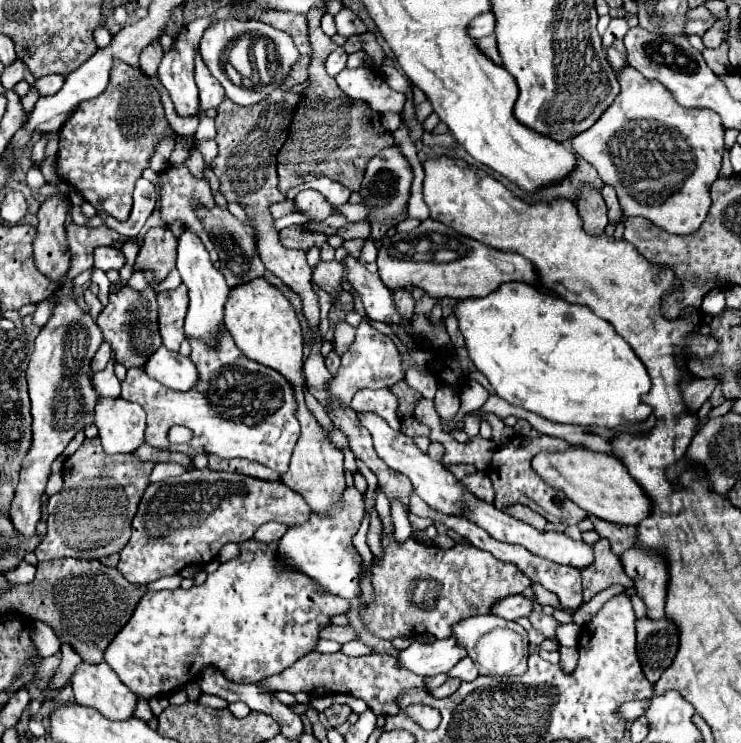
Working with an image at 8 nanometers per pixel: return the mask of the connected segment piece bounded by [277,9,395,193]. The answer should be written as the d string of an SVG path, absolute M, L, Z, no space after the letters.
M311 9L307 17L309 17L309 41L315 51L313 61L309 65L311 87L305 91L305 97L295 111L289 139L285 141L283 149L277 155L279 191L287 193L289 189L315 177L331 177L341 185L345 185L347 189L359 191L369 159L373 159L373 155L377 155L381 149L391 147L395 141L391 131L387 131L381 125L379 113L375 113L367 103L349 99L337 87L335 79L327 75L323 63L327 55L337 49L337 45L319 27L319 19L323 17L321 9Z

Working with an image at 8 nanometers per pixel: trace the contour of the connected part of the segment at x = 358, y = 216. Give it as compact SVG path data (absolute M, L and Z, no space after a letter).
M345 203L343 205L333 207L335 207L335 209L339 209L339 212L345 215L349 222L365 220L369 213L369 208L362 204Z

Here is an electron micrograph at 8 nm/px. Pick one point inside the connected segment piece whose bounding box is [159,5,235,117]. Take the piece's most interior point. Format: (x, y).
(176, 70)

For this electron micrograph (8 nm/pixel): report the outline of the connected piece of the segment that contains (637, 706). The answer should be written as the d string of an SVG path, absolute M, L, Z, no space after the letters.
M645 699L645 701L631 701L631 703L625 703L625 705L621 707L621 715L625 717L627 723L631 723L633 719L637 719L637 717L643 715L645 707L649 707L649 701L647 701L647 699Z

